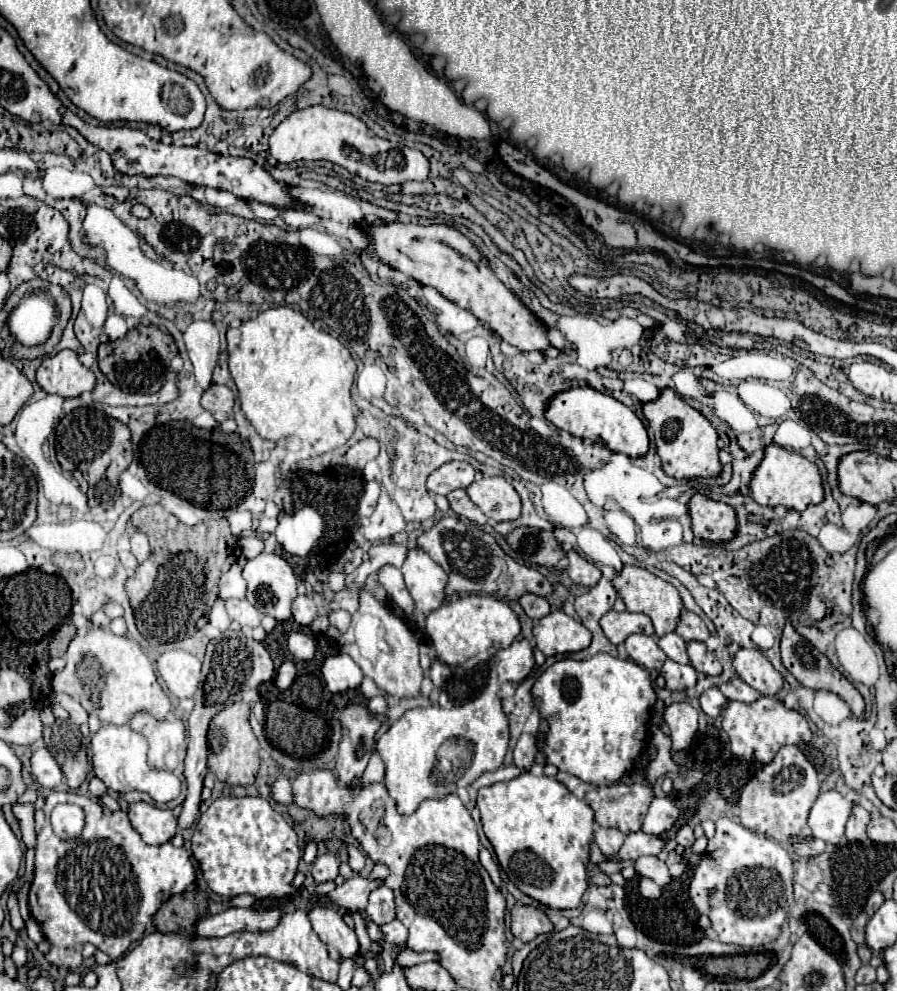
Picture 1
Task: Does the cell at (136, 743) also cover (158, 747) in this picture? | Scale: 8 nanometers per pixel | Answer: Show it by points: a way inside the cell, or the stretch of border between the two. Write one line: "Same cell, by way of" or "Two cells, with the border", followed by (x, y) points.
Two cells, with the border (129, 724), (129, 727), (131, 727), (133, 731), (138, 731), (139, 733), (142, 733), (149, 742), (149, 765), (158, 770), (172, 771), (179, 779)

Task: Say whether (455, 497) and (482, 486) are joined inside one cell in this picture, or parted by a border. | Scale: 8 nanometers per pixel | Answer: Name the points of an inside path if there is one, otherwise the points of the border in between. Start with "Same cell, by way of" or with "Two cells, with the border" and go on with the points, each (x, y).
Two cells, with the border (465, 489), (469, 499), (483, 511), (491, 520), (491, 523)

